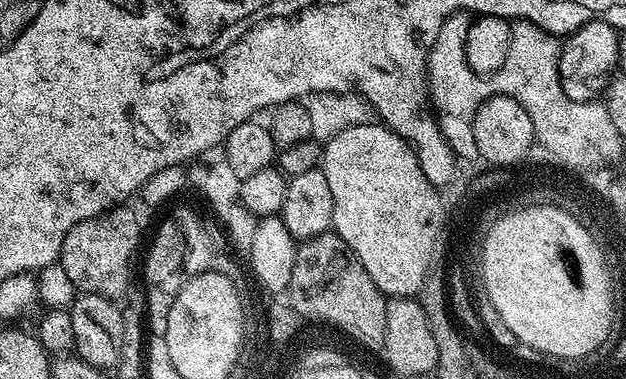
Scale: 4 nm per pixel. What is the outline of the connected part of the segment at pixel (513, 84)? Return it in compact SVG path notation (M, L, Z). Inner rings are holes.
M524 19L512 22L510 26L511 44L508 47L508 56L505 57L504 64L492 73L495 79L490 75L487 76L491 81L491 83L487 83L487 91L522 100L530 111L529 121L533 121L533 127L538 127L538 133L539 136L542 136L543 143L546 143L547 147L551 147L552 151L565 153L565 143L567 141L571 143L569 137L593 137L593 133L597 129L597 127L593 127L593 123L597 123L595 101L578 103L565 97L565 93L560 89L560 40ZM519 83L523 83L523 87L519 87ZM561 137L567 137L567 141L561 141Z

